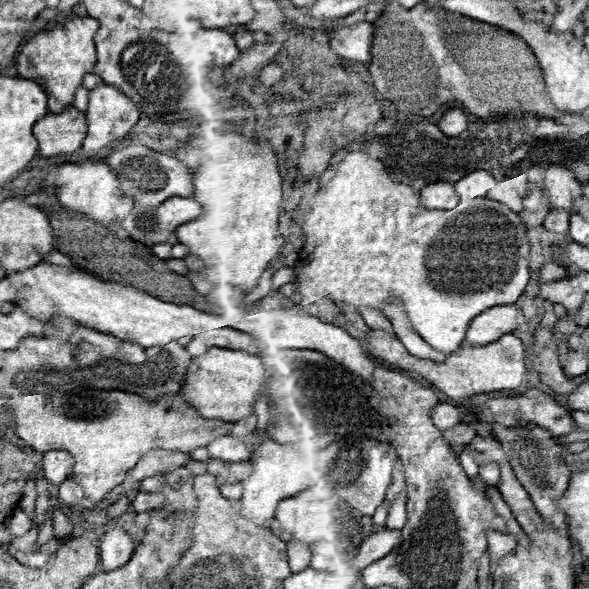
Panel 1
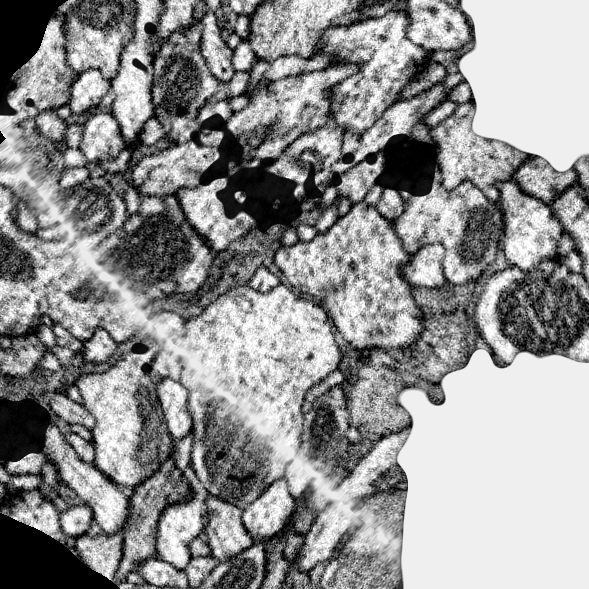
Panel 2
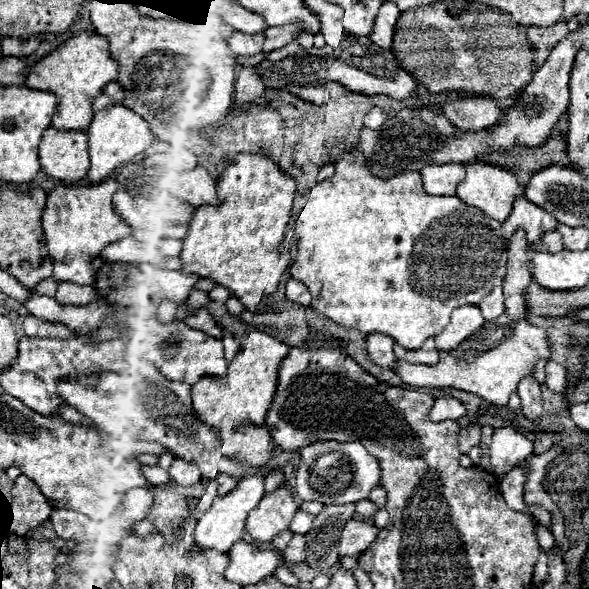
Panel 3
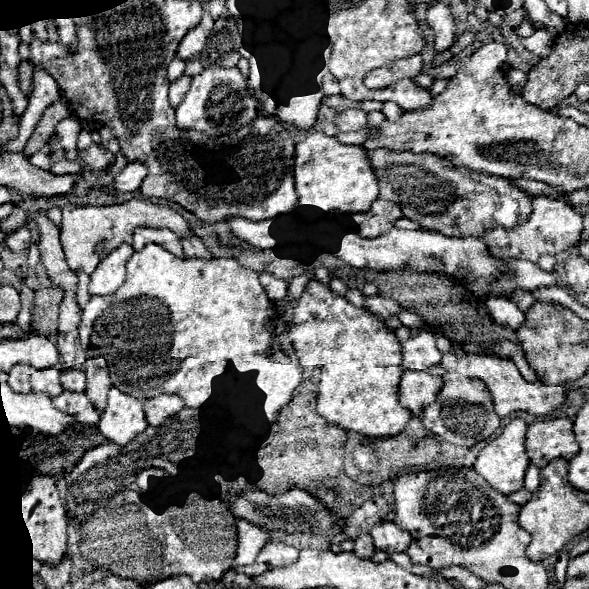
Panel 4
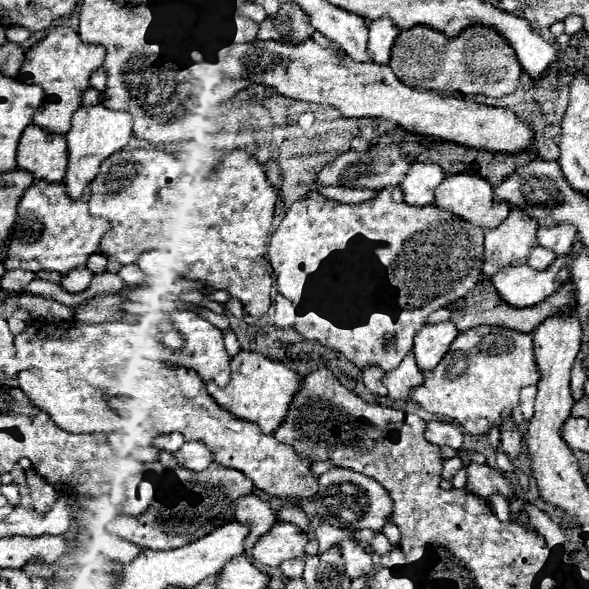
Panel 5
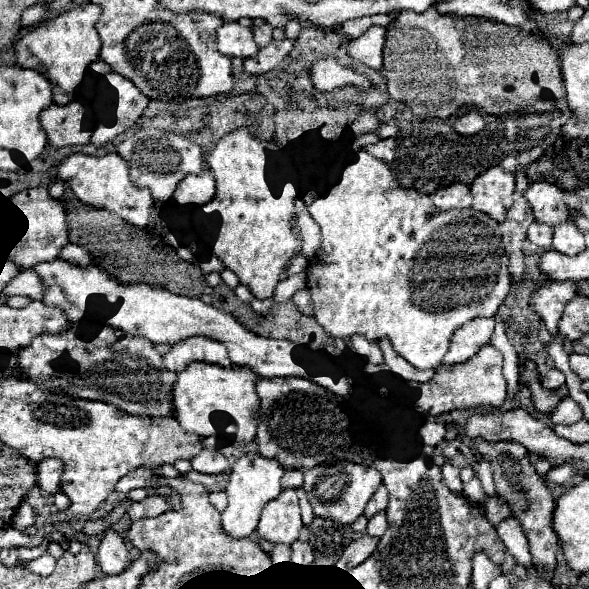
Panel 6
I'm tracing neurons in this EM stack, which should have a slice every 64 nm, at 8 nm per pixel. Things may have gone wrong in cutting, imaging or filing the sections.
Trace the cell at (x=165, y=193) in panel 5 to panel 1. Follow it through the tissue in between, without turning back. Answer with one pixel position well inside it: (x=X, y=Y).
(x=147, y=228)

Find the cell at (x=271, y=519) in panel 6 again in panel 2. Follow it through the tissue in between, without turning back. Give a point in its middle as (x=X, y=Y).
(x=101, y=142)

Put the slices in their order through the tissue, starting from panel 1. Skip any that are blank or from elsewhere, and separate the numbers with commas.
1, 6, 4, 3, 2, 5

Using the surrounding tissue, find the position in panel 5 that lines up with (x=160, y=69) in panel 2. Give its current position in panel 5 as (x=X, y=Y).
(x=187, y=533)

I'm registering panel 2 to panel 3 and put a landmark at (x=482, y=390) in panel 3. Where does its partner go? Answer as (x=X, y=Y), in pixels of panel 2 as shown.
(x=106, y=384)

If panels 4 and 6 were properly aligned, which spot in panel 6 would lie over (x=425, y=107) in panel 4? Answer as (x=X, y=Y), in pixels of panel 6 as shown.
(x=131, y=467)

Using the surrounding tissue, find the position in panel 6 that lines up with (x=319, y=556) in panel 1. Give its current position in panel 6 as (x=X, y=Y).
(x=296, y=551)

